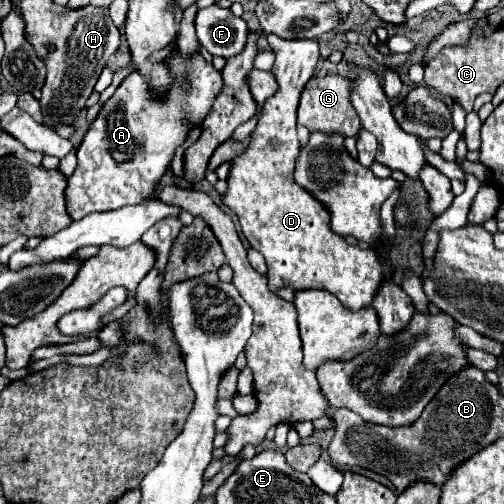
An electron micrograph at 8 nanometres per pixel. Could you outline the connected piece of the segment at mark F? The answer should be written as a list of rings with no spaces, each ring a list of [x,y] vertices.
[[[209,6],[199,10],[195,28],[201,46],[211,56],[221,56],[227,60],[243,52],[247,44],[247,34],[249,34],[247,22],[239,16],[233,16],[231,10],[219,6]]]

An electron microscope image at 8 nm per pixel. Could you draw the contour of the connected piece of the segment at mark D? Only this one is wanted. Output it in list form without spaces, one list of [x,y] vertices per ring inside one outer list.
[[[271,34],[267,40],[277,56],[271,72],[279,82],[279,90],[261,106],[257,126],[243,156],[231,160],[227,192],[221,196],[223,204],[237,214],[251,248],[265,256],[271,292],[285,286],[295,290],[319,288],[335,294],[349,310],[365,308],[373,302],[379,284],[389,274],[389,266],[369,246],[353,246],[337,236],[329,228],[329,212],[323,204],[293,180],[295,158],[299,154],[295,132],[297,106],[301,90],[315,72],[319,46],[315,40],[281,40]]]

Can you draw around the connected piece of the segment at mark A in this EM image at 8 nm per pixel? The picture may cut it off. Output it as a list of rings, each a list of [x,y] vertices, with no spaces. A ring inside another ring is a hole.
[[[175,50],[171,74],[177,82],[163,100],[151,100],[145,80],[137,72],[131,72],[105,102],[77,150],[77,170],[67,178],[65,200],[73,220],[81,220],[91,212],[117,210],[153,198],[155,184],[159,184],[171,164],[175,150],[187,140],[191,128],[209,114],[223,84],[221,72],[201,54],[185,60]],[[185,76],[191,80],[189,90],[183,90]]]

